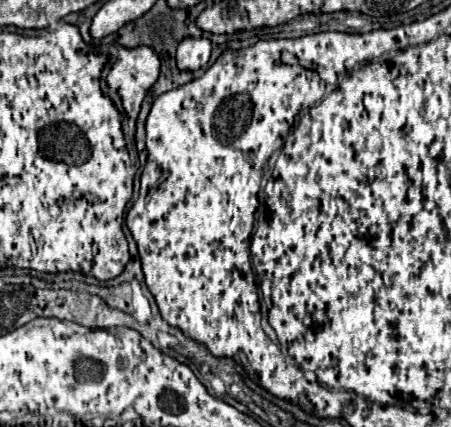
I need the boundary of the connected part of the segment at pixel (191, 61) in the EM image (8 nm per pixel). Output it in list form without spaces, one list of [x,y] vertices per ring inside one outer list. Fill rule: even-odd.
[[[186,37],[178,45],[176,65],[184,71],[196,71],[196,69],[200,69],[208,63],[210,51],[212,51],[210,39],[206,39],[206,37],[198,37],[198,39]]]

